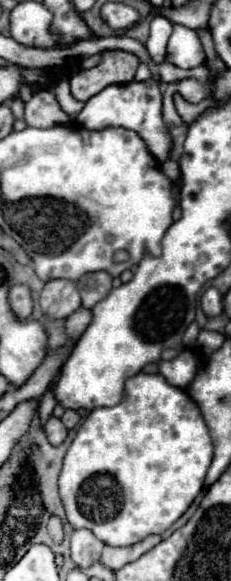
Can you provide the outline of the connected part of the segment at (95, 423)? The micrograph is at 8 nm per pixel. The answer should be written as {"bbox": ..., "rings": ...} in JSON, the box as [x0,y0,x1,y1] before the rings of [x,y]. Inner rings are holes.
{"bbox":[58,373,212,547],"rings":[[[138,373],[126,379],[124,399],[118,405],[88,413],[68,447],[58,481],[66,519],[72,529],[88,529],[112,547],[134,545],[152,533],[162,535],[200,493],[212,451],[208,427],[188,393],[166,383],[162,375]]]}

